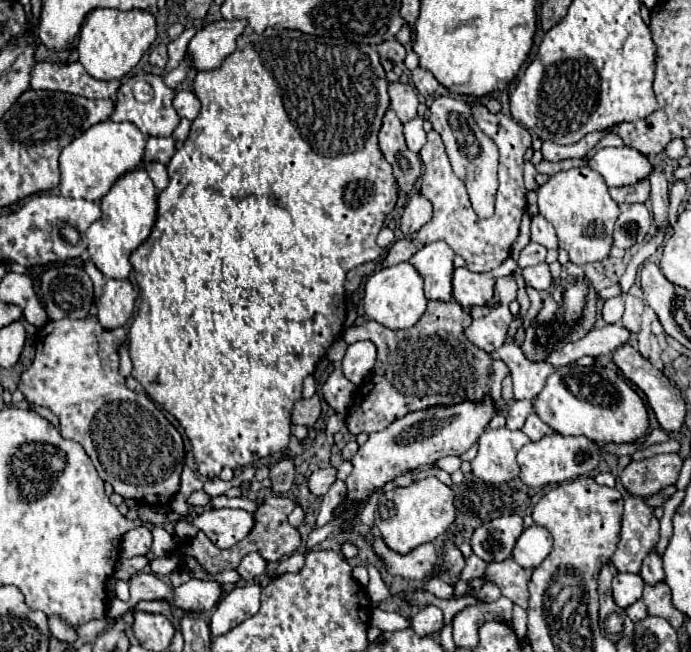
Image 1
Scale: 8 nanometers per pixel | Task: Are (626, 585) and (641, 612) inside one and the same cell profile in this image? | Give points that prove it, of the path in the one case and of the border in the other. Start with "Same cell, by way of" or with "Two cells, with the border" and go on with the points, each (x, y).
Two cells, with the border (622, 611), (625, 608), (631, 606), (631, 604), (637, 602), (637, 600), (642, 599)

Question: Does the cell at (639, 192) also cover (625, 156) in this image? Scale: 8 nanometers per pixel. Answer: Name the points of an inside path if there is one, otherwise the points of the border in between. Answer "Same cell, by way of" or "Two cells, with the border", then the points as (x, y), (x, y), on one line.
Two cells, with the border (608, 187), (630, 186), (633, 184), (637, 184), (637, 182), (640, 182), (641, 180), (649, 179)

